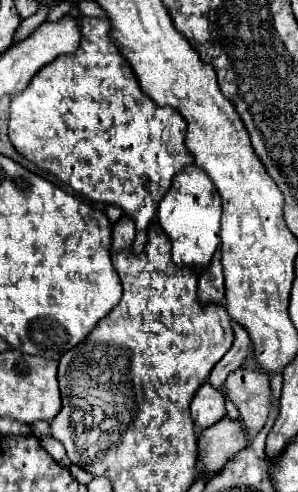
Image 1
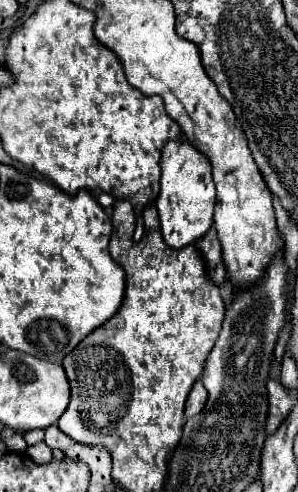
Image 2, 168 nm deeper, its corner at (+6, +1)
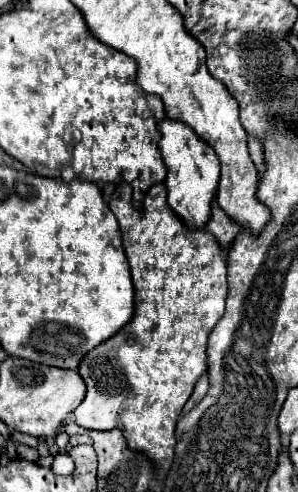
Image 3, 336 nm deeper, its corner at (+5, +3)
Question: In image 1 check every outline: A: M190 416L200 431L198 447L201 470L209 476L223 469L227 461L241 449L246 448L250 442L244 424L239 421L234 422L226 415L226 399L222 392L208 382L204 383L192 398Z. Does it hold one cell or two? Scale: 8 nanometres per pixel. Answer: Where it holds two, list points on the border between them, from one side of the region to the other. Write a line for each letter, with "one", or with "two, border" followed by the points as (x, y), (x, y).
A: two, border (227, 416), (213, 424), (200, 431)

